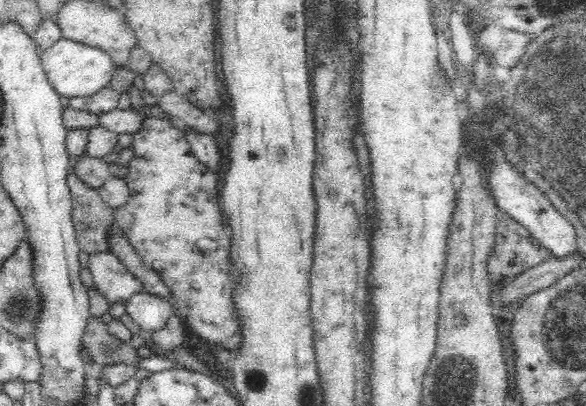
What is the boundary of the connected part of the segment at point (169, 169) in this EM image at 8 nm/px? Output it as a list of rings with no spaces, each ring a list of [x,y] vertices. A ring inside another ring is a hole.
[[[145,117],[143,126],[132,134],[131,148],[134,157],[122,177],[129,189],[128,201],[114,210],[115,226],[140,255],[144,265],[158,272],[172,292],[168,299],[173,315],[181,317],[190,331],[202,339],[237,352],[242,336],[234,307],[234,289],[240,287],[240,272],[230,260],[232,243],[222,225],[222,211],[218,207],[218,174],[192,153],[183,132],[174,128],[165,117]]]

